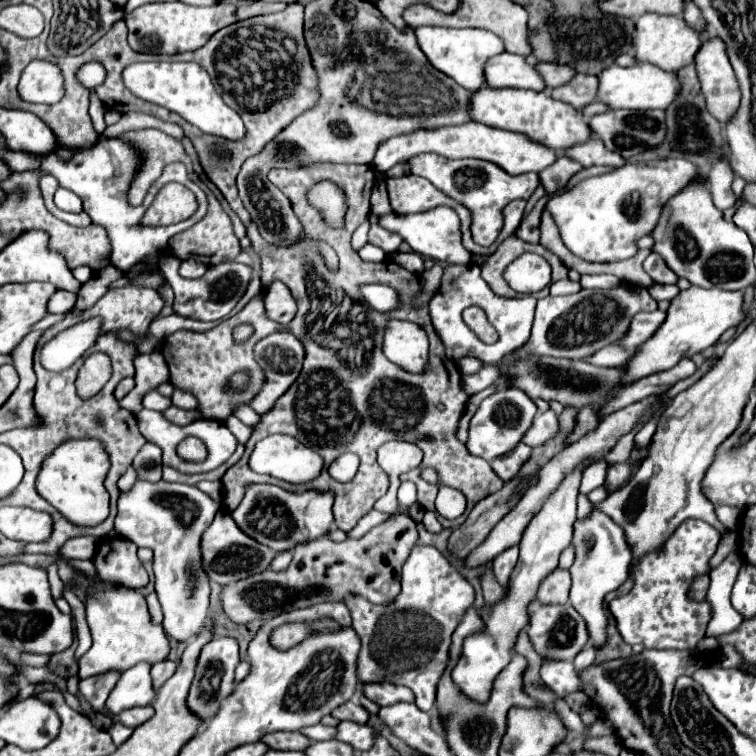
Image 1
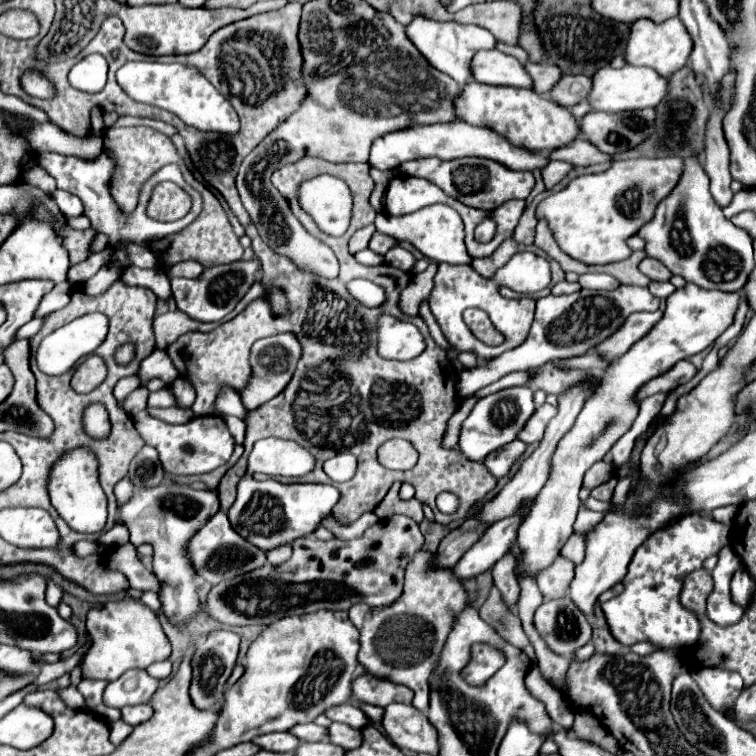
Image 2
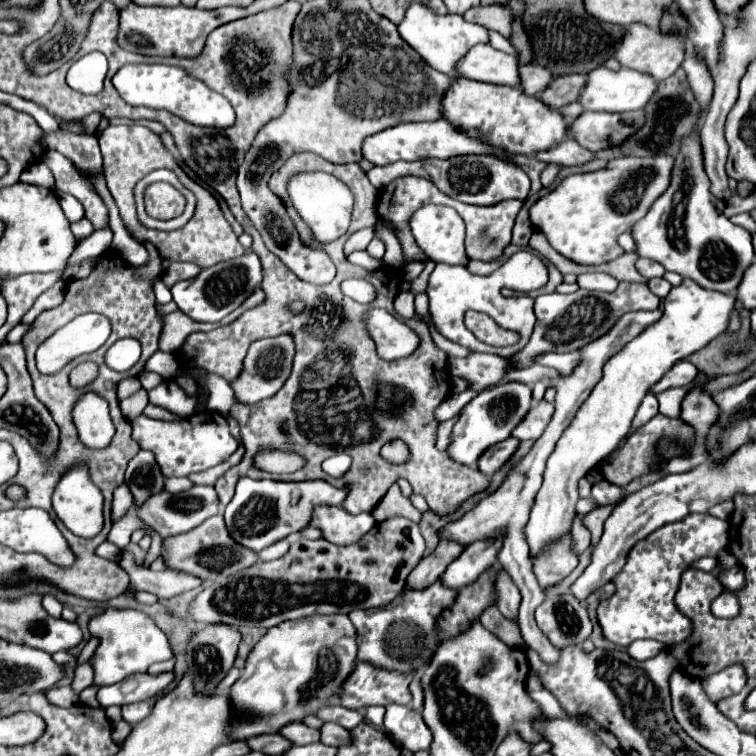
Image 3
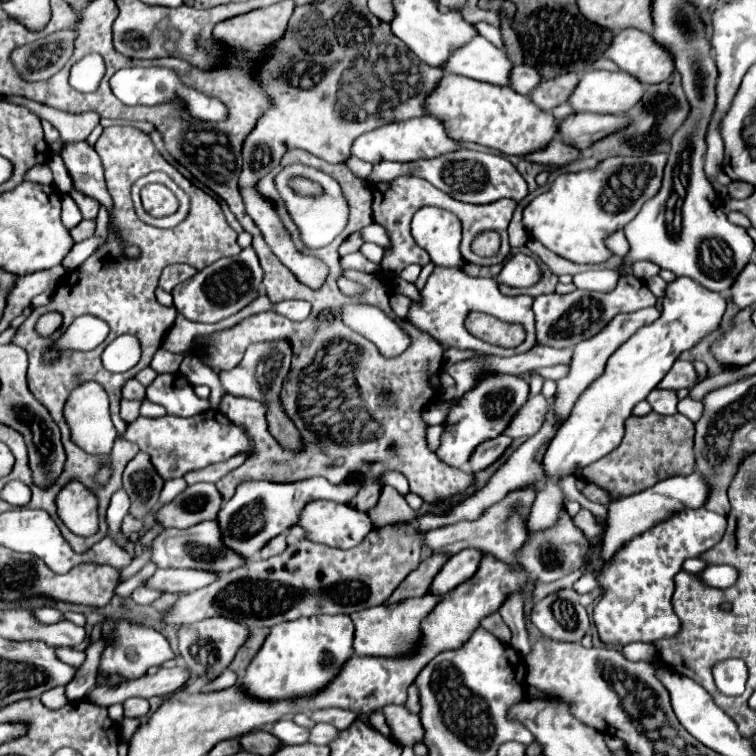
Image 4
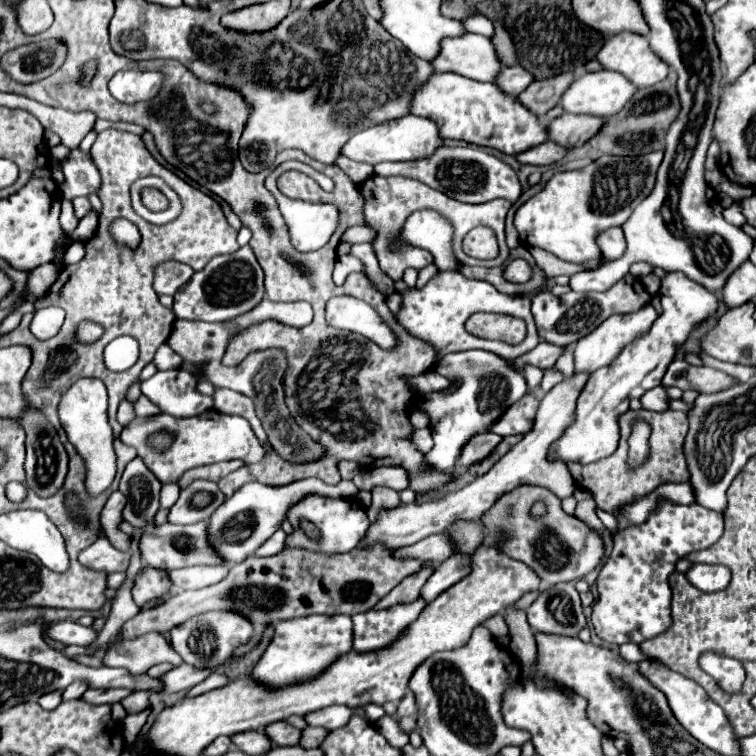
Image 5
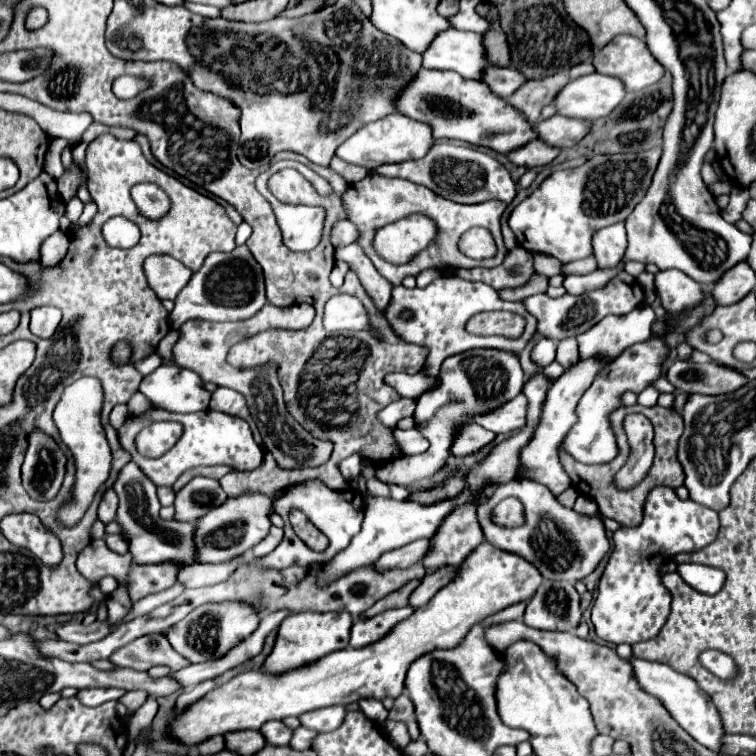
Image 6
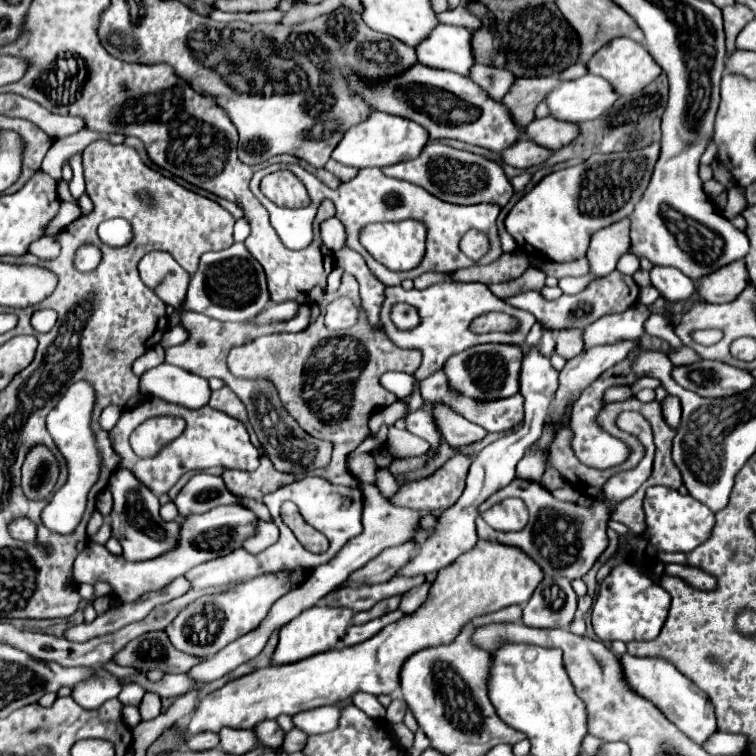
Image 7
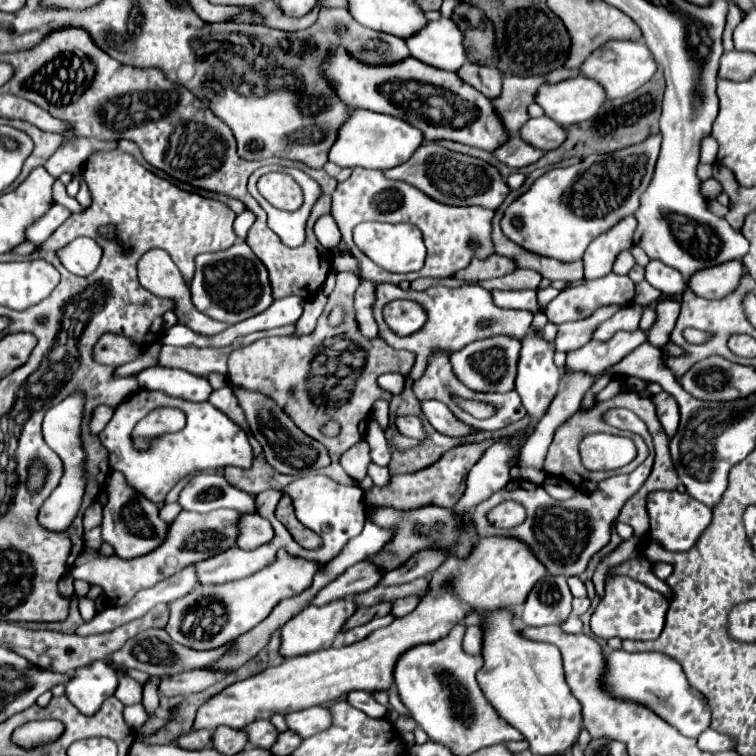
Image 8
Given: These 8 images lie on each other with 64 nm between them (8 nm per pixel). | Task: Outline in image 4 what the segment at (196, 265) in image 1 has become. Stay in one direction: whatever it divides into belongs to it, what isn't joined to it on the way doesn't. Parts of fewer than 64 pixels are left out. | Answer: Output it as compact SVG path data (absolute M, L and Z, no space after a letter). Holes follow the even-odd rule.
M170 264L162 270L162 276L160 276L160 282L158 286L166 292L170 292L176 284L180 282L186 282L188 278L192 278L196 274L196 268L188 266L188 264Z

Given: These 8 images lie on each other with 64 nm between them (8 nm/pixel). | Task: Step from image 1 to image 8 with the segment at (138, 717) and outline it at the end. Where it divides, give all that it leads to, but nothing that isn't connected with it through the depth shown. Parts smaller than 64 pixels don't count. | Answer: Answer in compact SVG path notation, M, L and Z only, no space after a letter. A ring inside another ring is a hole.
M116 666L116 670L118 670L118 688L116 688L114 696L126 706L142 702L142 684L136 682L134 678L130 678L128 670L124 666Z

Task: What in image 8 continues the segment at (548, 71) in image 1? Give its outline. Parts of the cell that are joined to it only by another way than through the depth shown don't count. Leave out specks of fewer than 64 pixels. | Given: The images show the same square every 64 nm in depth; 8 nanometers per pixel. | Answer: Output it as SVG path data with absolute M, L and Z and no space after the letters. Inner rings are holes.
M466 62L456 74L458 74L466 84L470 84L470 86L476 88L478 92L482 92L484 96L488 96L488 98L500 96L500 90L502 90L500 78L502 78L502 74L500 74L496 68Z

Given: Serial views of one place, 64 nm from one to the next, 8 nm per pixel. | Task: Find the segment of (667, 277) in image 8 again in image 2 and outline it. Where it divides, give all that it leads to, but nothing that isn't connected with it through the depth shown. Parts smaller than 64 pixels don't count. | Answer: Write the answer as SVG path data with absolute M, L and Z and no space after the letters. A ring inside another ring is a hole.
M686 282L684 288L678 288L666 298L666 310L656 328L652 328L644 338L632 344L626 354L608 364L598 388L586 400L574 426L558 442L558 448L550 462L548 482L538 492L524 524L518 528L518 546L522 548L522 568L526 572L532 572L532 576L536 576L538 570L550 566L564 542L574 532L572 526L580 508L578 490L582 486L582 478L586 470L592 464L600 462L616 444L616 440L630 430L634 418L638 416L638 390L652 378L670 370L678 360L690 358L708 348L732 324L736 308L738 294L704 290L692 282Z

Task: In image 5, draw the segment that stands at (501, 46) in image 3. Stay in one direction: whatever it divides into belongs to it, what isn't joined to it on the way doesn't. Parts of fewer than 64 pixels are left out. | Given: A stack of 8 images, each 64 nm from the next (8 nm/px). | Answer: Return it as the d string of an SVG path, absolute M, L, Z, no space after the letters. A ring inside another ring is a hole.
M472 14L472 16L464 18L462 24L464 24L464 28L466 28L468 32L478 32L478 34L484 34L484 36L488 36L488 38L492 38L492 34L494 34L492 22L490 22L488 18L480 16L480 14L478 14L478 16Z

